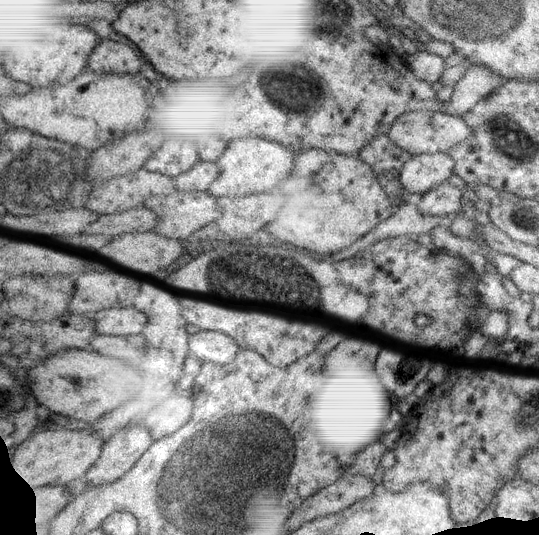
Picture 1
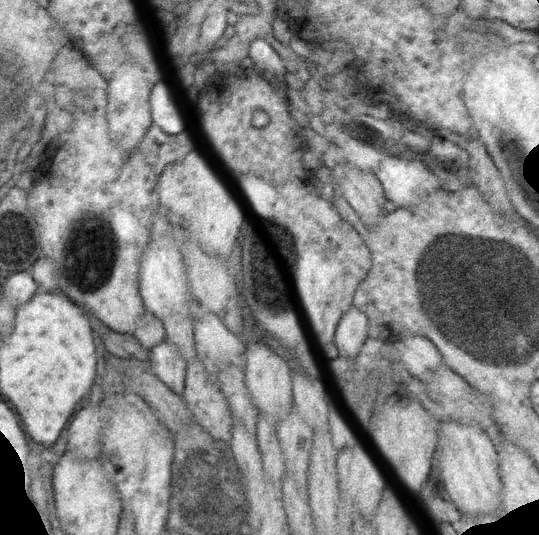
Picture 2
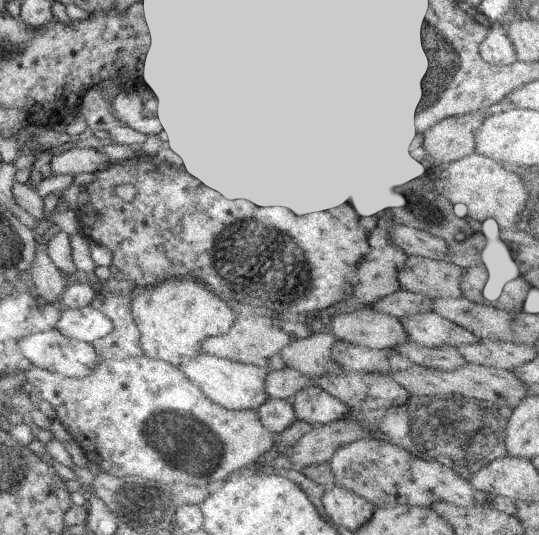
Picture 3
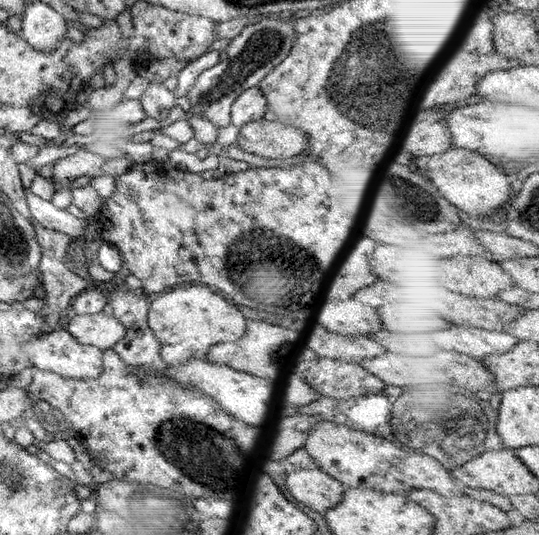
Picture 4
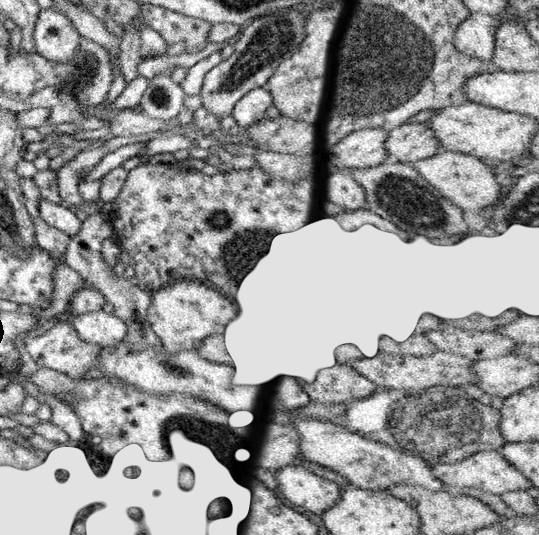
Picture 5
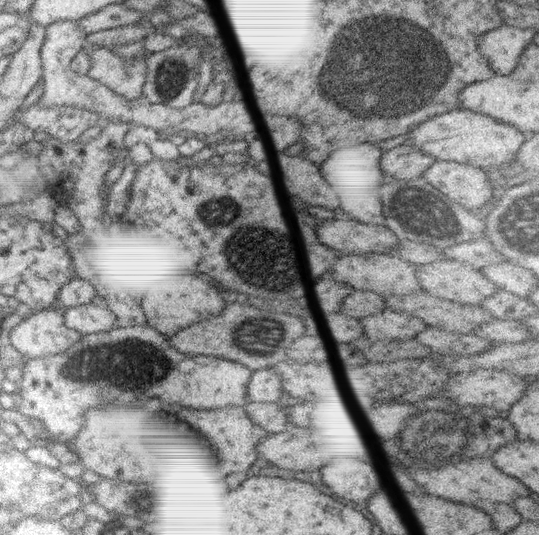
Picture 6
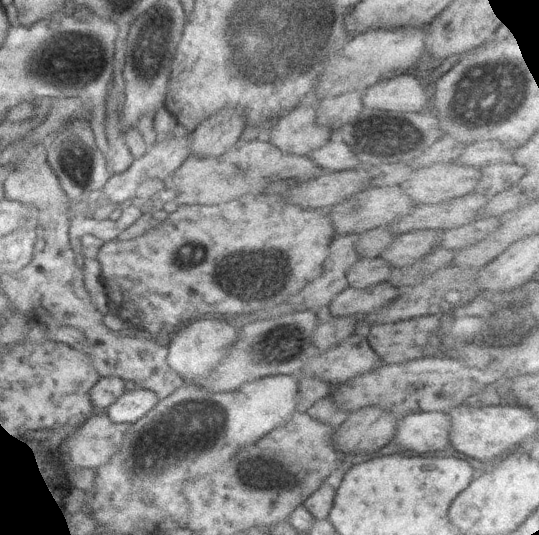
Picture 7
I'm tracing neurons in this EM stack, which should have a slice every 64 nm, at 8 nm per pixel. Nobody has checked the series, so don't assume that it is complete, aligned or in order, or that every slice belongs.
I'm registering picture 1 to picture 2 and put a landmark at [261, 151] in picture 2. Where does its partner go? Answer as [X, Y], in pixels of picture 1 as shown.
[388, 319]

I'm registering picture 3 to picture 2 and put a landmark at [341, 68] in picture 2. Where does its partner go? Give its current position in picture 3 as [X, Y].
[113, 102]

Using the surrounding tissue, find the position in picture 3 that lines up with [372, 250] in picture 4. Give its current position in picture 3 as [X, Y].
[391, 259]

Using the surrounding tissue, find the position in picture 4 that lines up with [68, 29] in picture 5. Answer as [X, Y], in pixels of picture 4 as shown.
[60, 28]

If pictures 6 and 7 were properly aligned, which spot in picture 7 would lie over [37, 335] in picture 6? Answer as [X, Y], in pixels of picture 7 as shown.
[95, 444]

